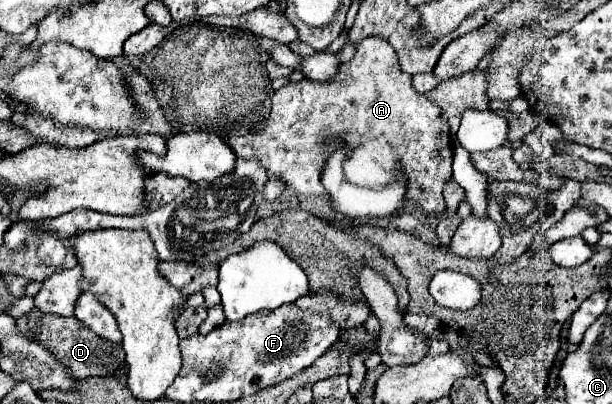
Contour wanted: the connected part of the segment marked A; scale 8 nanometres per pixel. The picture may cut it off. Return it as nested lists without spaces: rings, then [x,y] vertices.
[[[367,37],[359,41],[355,49],[353,59],[349,63],[341,63],[331,81],[301,79],[299,83],[289,83],[275,91],[271,99],[271,115],[259,125],[235,127],[225,139],[227,145],[239,159],[257,159],[267,169],[269,177],[281,179],[289,191],[305,197],[327,197],[327,191],[321,185],[323,165],[333,151],[349,147],[351,153],[343,161],[345,179],[349,183],[371,189],[387,187],[395,175],[401,173],[407,179],[407,201],[413,201],[425,213],[443,213],[447,209],[443,189],[445,185],[453,183],[451,168],[454,147],[450,145],[452,141],[447,115],[443,115],[439,107],[433,107],[431,101],[423,99],[423,95],[411,87],[411,75],[401,71],[397,53],[389,41],[381,37]]]

